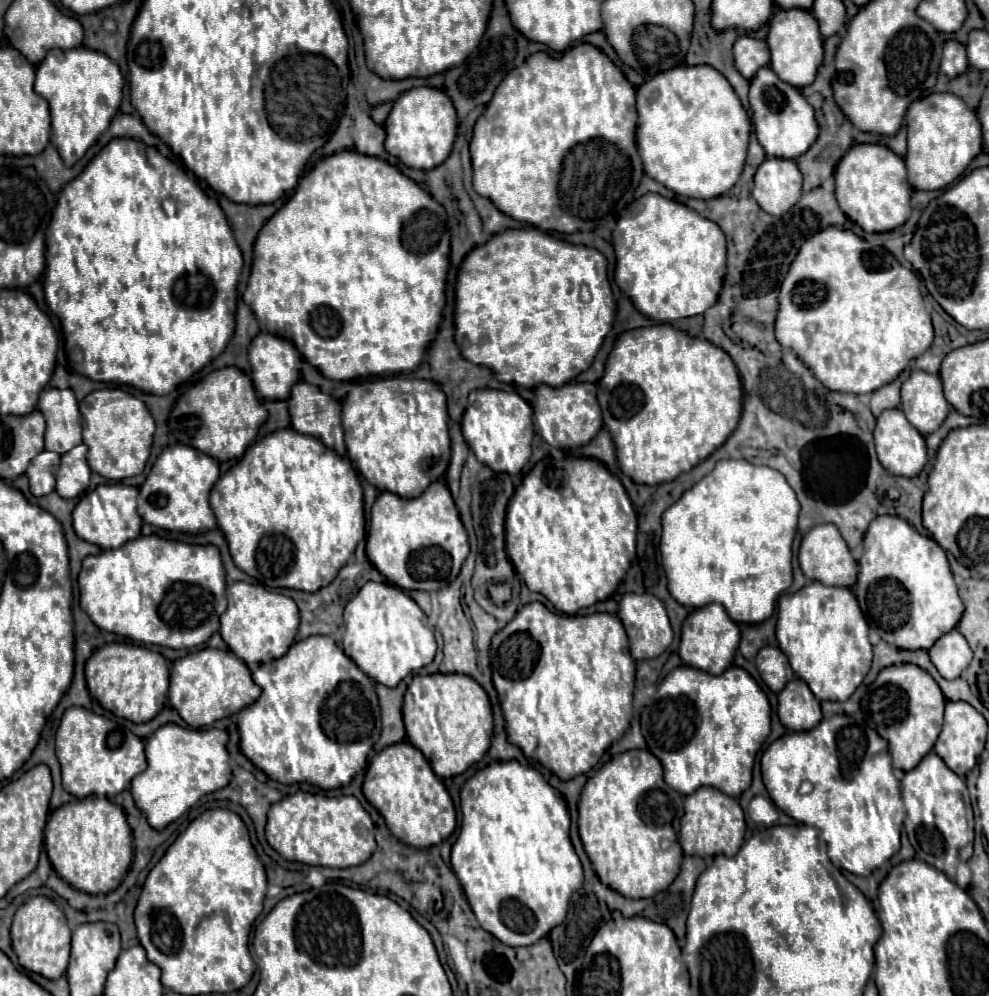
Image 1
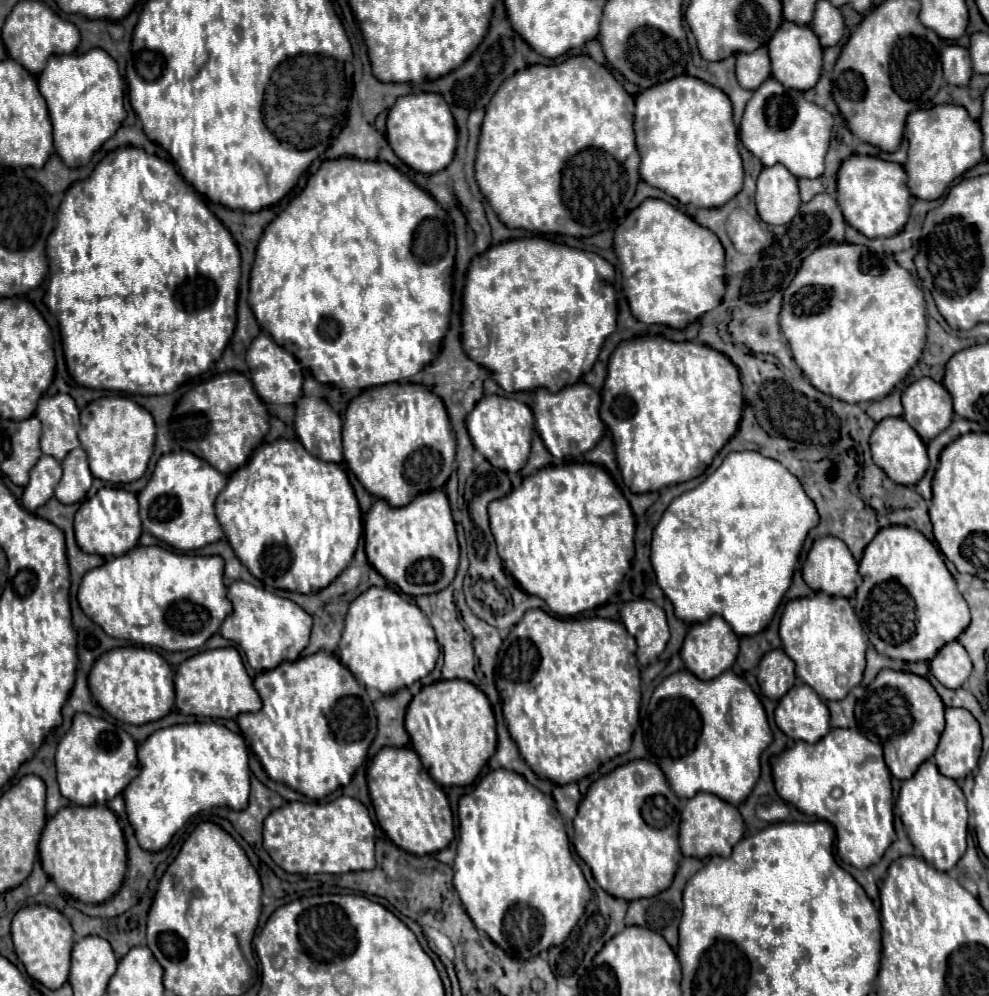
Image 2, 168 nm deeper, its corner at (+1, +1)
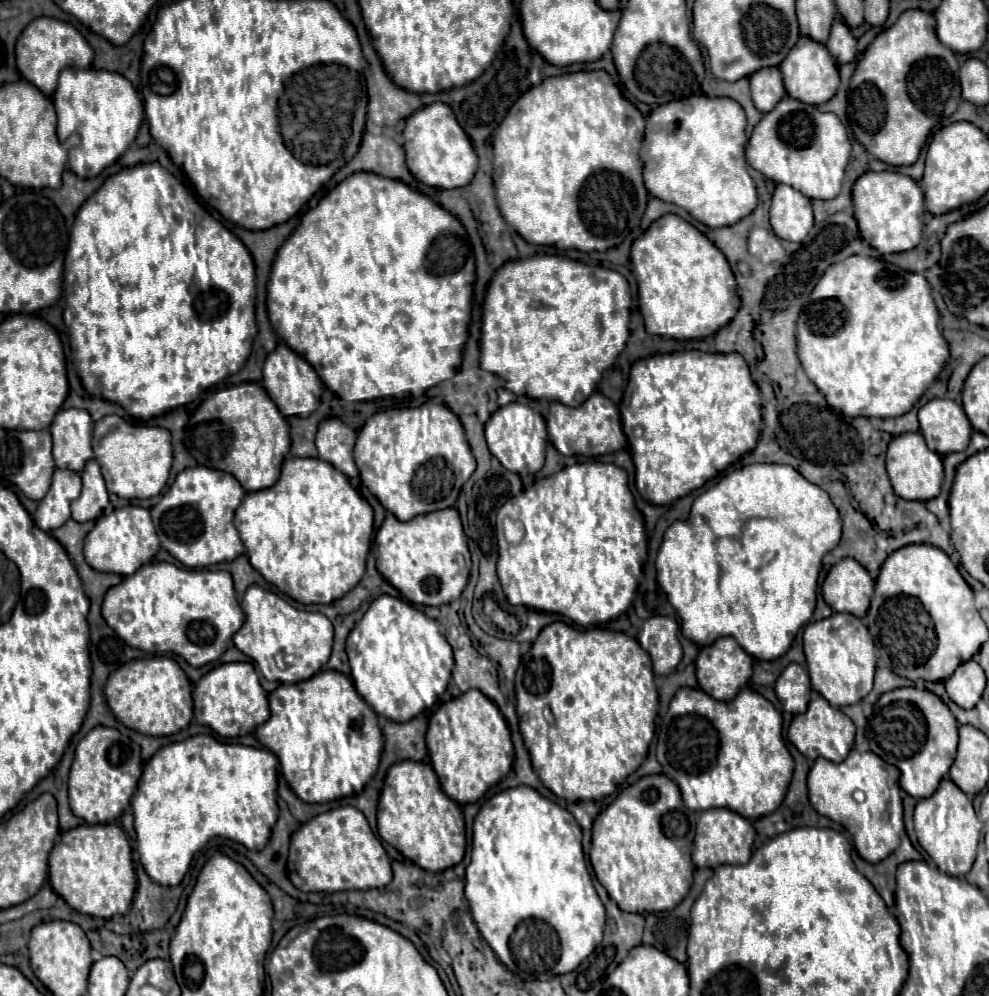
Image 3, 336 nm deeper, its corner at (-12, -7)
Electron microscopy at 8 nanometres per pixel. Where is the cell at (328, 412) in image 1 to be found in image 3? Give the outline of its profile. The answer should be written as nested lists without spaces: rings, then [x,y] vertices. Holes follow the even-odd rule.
[[[329,417],[319,423],[315,445],[323,461],[329,461],[335,469],[345,473],[347,477],[357,477],[359,471],[353,461],[355,439],[357,433],[351,427],[347,427],[337,417]]]

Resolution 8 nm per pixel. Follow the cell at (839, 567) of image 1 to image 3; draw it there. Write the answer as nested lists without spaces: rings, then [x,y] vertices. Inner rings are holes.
[[[845,557],[845,561],[839,561],[829,569],[821,585],[821,593],[825,603],[835,611],[863,617],[873,597],[873,585],[875,583],[867,569],[859,561]]]

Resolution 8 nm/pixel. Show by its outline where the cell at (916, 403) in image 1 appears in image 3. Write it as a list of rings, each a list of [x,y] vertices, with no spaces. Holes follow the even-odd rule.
[[[931,399],[919,409],[921,433],[929,445],[939,455],[953,451],[963,451],[969,443],[971,425],[959,403],[951,399]]]

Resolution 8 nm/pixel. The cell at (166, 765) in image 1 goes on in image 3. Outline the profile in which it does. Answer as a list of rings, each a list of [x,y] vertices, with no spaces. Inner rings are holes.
[[[195,735],[195,737],[187,737],[183,741],[177,741],[177,743],[169,743],[169,745],[161,747],[145,763],[137,793],[133,795],[133,801],[131,801],[131,809],[133,809],[133,817],[135,817],[137,851],[139,851],[139,857],[141,857],[141,863],[145,867],[147,875],[161,885],[177,885],[183,879],[183,875],[189,867],[189,861],[193,859],[193,853],[199,851],[211,837],[229,837],[229,839],[243,843],[249,849],[261,849],[267,843],[267,839],[271,835],[271,825],[277,819],[277,757],[267,749],[255,749],[255,747],[247,747],[241,743],[225,743],[225,741],[215,739],[213,735]]]

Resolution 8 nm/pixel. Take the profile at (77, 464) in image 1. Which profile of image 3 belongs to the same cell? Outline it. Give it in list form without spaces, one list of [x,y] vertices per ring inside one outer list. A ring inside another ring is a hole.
[[[95,459],[85,463],[85,469],[81,471],[81,481],[83,481],[81,495],[71,505],[73,519],[79,523],[97,519],[109,503],[109,493],[105,489],[99,465]]]

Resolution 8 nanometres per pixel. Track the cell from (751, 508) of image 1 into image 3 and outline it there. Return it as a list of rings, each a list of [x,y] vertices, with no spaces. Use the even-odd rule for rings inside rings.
[[[753,463],[753,465],[745,465],[741,469],[731,471],[729,475],[725,475],[717,485],[713,485],[711,489],[707,489],[705,493],[701,493],[691,511],[689,511],[689,519],[687,521],[675,521],[663,537],[659,555],[657,555],[657,581],[661,585],[661,589],[665,591],[669,603],[675,607],[675,611],[681,617],[681,633],[691,639],[697,645],[711,645],[717,637],[725,637],[731,635],[737,639],[737,643],[755,659],[777,659],[781,657],[789,647],[791,641],[795,639],[797,631],[813,617],[813,609],[815,609],[815,597],[817,597],[817,577],[819,577],[819,569],[821,569],[821,559],[825,553],[829,553],[841,537],[841,519],[839,513],[835,509],[835,505],[829,501],[829,495],[815,483],[807,481],[805,477],[801,477],[801,473],[797,473],[797,469],[793,469],[791,465],[777,465],[777,463]]]

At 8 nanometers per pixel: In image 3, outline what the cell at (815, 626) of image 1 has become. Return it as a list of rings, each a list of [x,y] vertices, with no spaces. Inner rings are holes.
[[[833,613],[827,619],[809,623],[803,633],[803,651],[811,687],[821,693],[833,707],[859,703],[873,689],[875,675],[875,645],[863,621],[851,613]]]

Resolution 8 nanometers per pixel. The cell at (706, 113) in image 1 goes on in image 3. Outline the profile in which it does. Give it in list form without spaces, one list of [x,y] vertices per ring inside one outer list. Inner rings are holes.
[[[693,95],[693,97],[685,97],[685,101],[669,101],[669,105],[659,105],[657,109],[653,109],[647,117],[647,129],[645,129],[645,139],[643,139],[643,147],[641,147],[641,159],[643,159],[643,177],[645,177],[645,187],[649,189],[649,193],[653,197],[659,197],[663,201],[675,203],[679,207],[683,207],[685,211],[691,213],[693,219],[709,225],[709,227],[727,227],[737,223],[739,219],[743,219],[745,215],[749,215],[755,205],[757,205],[757,191],[755,191],[755,181],[751,179],[751,175],[747,173],[747,163],[745,163],[745,113],[741,109],[741,105],[737,105],[737,101],[729,99],[729,97],[707,97],[707,95]]]

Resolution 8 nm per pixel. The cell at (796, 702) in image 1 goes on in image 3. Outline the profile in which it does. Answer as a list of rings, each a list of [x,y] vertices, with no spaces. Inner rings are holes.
[[[819,695],[819,697],[815,697],[815,699],[809,701],[805,713],[795,715],[795,719],[789,725],[787,737],[807,759],[825,757],[825,759],[829,759],[833,763],[841,763],[847,757],[849,749],[853,747],[855,725],[853,725],[853,721],[847,715],[843,715],[839,709],[831,707],[825,701],[825,697]]]

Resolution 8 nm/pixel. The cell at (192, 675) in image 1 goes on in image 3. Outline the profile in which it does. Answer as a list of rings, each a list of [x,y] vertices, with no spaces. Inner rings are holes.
[[[223,663],[205,673],[193,689],[193,703],[195,719],[201,725],[209,725],[221,737],[247,735],[257,725],[269,719],[267,693],[263,691],[255,667],[251,663]]]

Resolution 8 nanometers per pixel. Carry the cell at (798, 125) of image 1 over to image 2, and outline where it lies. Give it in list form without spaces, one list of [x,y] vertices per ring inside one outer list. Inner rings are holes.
[[[774,77],[764,81],[752,93],[740,121],[742,145],[762,161],[764,167],[782,163],[798,179],[816,179],[824,173],[824,157],[832,135],[832,115],[816,103],[804,99],[802,93],[780,85]]]

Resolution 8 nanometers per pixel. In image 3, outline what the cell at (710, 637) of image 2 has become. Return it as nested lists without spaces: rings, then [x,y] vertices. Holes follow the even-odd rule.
[[[719,637],[715,643],[701,647],[695,665],[697,665],[699,687],[719,701],[729,701],[749,681],[753,657],[749,653],[745,653],[745,649],[741,649],[741,645],[733,637]]]

